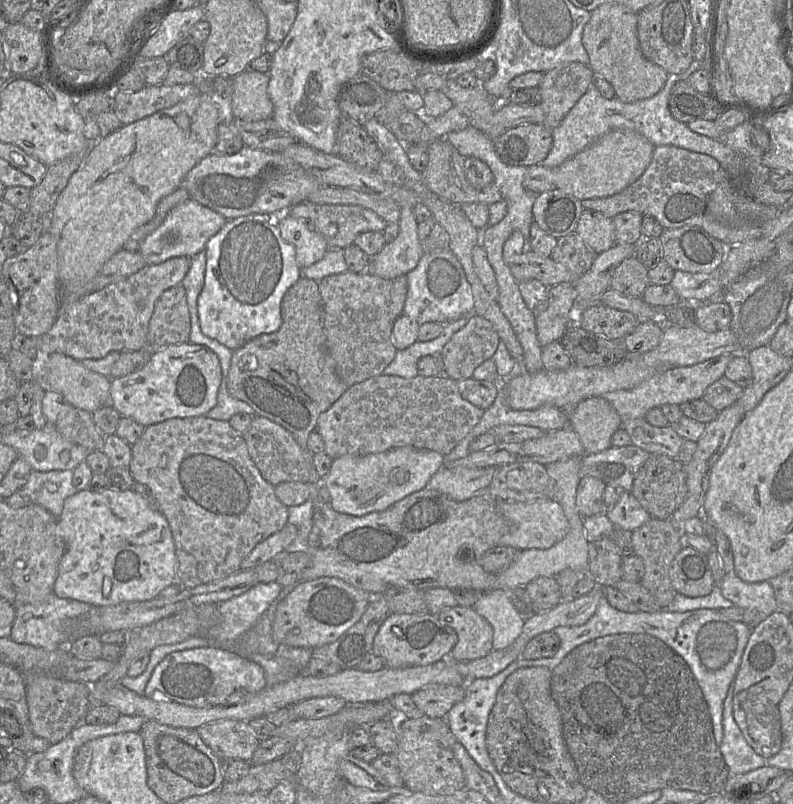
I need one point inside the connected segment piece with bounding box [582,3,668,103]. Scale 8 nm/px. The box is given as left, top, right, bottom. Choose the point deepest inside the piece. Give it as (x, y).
(610, 38)

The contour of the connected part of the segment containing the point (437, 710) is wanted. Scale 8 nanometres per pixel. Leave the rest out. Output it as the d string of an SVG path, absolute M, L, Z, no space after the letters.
M434 684L413 693L412 699L424 716L443 719L464 696L465 686Z

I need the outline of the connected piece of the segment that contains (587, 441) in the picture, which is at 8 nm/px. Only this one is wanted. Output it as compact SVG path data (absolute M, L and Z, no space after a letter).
M602 397L578 403L568 413L569 427L578 435L585 454L595 454L611 447L612 435L622 427L614 407Z

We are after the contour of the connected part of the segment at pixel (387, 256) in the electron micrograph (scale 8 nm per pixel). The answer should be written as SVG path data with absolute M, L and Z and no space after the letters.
M400 208L401 221L397 237L374 256L370 257L370 273L386 279L406 275L419 263L424 254L418 238L418 223L412 208Z

